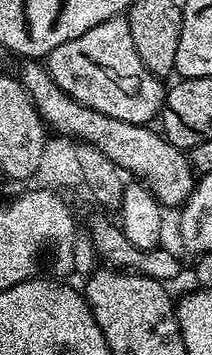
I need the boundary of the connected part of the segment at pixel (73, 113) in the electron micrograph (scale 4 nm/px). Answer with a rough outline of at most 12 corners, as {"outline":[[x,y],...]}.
{"outline":[[43,63],[18,71],[53,133],[92,143],[183,205],[194,169],[151,127],[98,114],[63,92]]}

